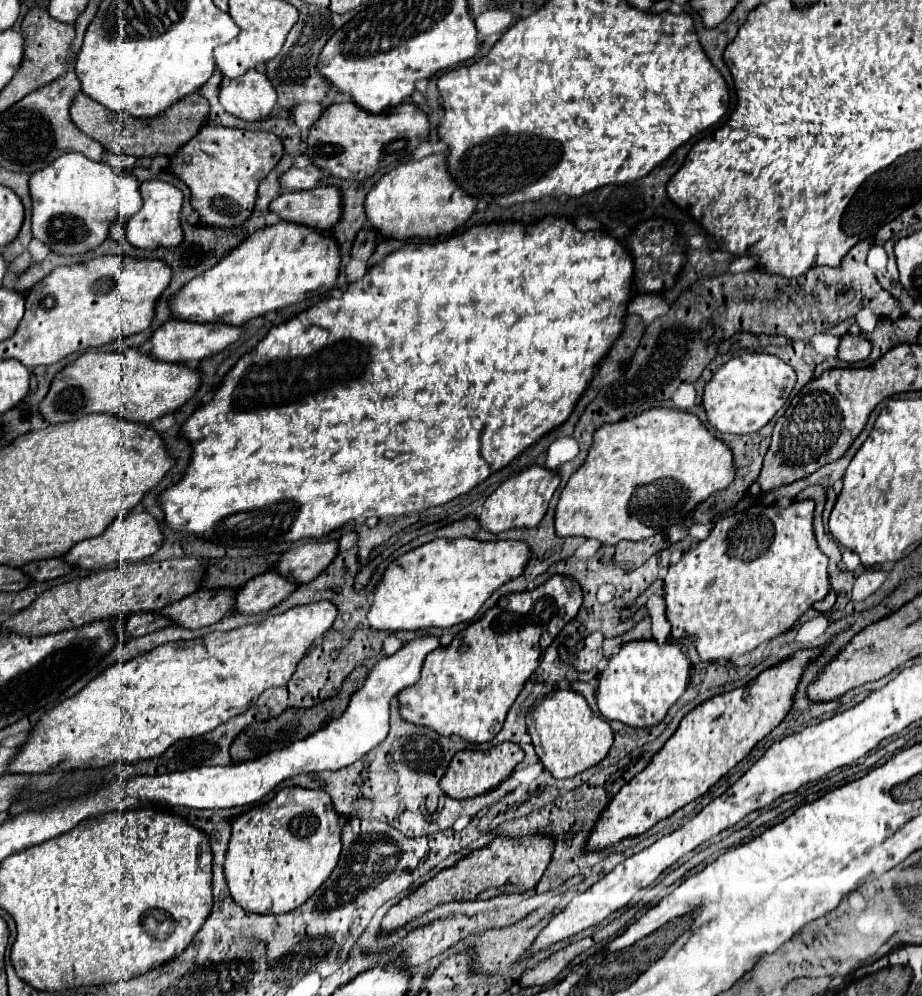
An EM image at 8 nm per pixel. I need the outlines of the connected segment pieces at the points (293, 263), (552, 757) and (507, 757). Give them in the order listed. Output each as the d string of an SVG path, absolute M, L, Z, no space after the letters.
M277 222L245 238L223 256L213 268L189 280L169 298L171 312L189 322L211 322L243 326L265 312L297 304L309 296L323 294L335 286L339 272L339 252L333 238L303 228L301 224Z
M553 690L547 694L541 704L527 712L527 728L543 768L557 780L573 778L575 774L599 764L613 746L611 726L601 716L593 714L585 698L573 690Z
M501 742L501 744L497 744L497 746L493 746L493 748L485 750L485 752L481 752L481 750L461 750L449 762L449 768L445 770L439 784L441 784L441 790L447 796L455 798L455 800L465 800L465 798L471 798L471 796L479 796L483 792L493 790L505 778L509 778L513 768L521 760L523 760L523 750L515 742Z

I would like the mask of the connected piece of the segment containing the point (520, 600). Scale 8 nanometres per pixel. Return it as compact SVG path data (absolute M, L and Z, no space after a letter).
M555 574L545 584L523 590L511 592L501 596L501 600L489 608L479 620L471 622L465 630L461 630L449 646L439 646L431 654L427 654L421 670L421 678L417 684L407 686L399 692L399 708L403 720L413 724L425 724L443 736L461 736L467 742L483 744L491 742L507 716L507 710L523 690L527 678L537 670L543 652L561 632L561 628L573 620L583 604L583 592L575 578Z

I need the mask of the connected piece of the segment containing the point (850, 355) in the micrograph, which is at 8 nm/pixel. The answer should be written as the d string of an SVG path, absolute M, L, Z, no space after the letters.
M845 334L841 336L841 344L839 344L839 360L843 362L863 362L871 352L871 342L863 336L855 336L855 334Z

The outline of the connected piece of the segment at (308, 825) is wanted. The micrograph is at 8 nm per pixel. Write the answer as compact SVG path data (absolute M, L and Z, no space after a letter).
M291 786L233 820L225 858L225 880L233 900L245 910L283 914L299 908L315 894L331 876L339 854L341 826L329 794Z

